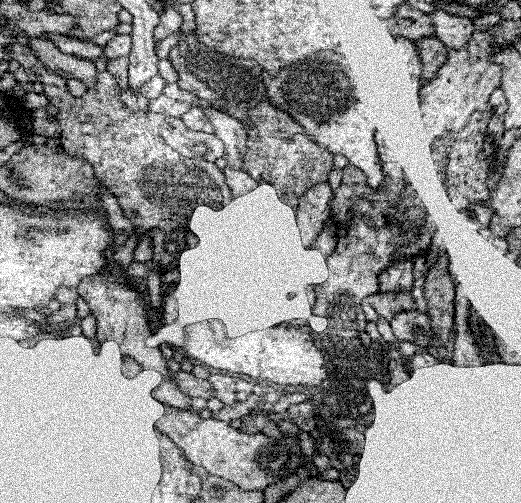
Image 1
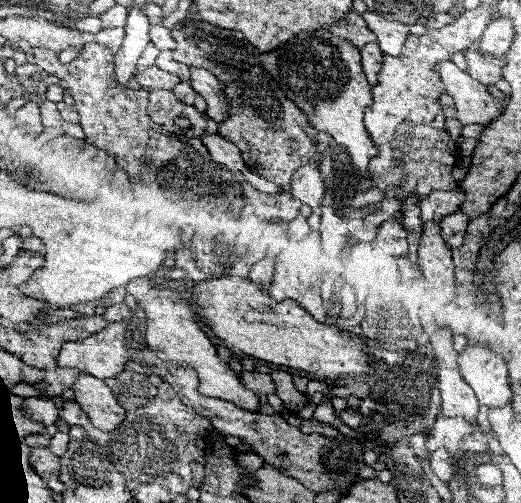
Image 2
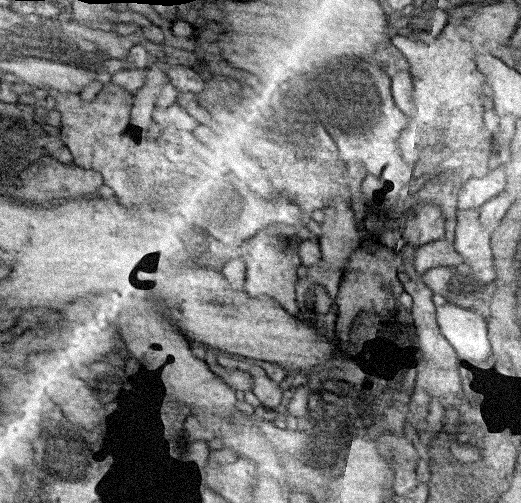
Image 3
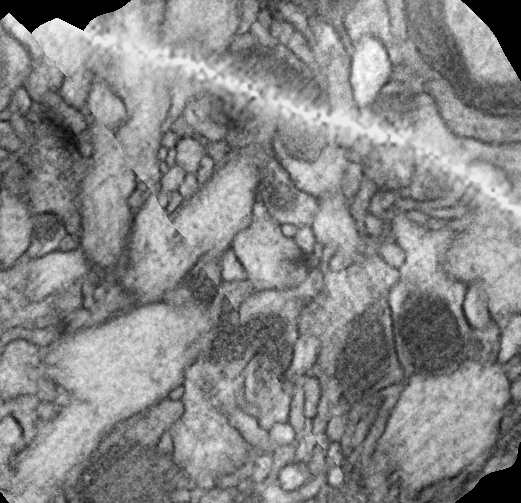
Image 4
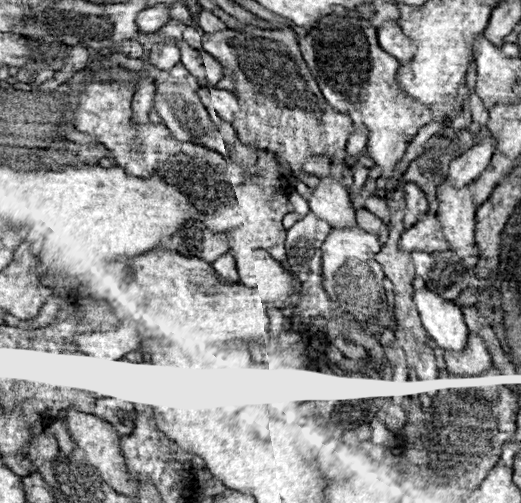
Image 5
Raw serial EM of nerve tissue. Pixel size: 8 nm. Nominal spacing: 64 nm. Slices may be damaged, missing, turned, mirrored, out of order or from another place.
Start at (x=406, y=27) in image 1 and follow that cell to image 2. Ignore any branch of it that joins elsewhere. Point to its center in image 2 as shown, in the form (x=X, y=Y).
(x=354, y=28)

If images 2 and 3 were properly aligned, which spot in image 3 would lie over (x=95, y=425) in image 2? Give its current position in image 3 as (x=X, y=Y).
(x=68, y=420)

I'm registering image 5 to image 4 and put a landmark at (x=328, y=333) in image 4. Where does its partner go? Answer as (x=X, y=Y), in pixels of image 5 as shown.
(x=258, y=110)

